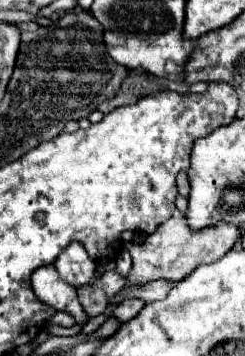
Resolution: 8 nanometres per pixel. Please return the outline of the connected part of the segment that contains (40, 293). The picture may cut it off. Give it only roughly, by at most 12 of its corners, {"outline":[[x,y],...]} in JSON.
{"outline":[[54,265],[32,273],[36,297],[70,313],[80,325],[88,321],[76,287]]}

